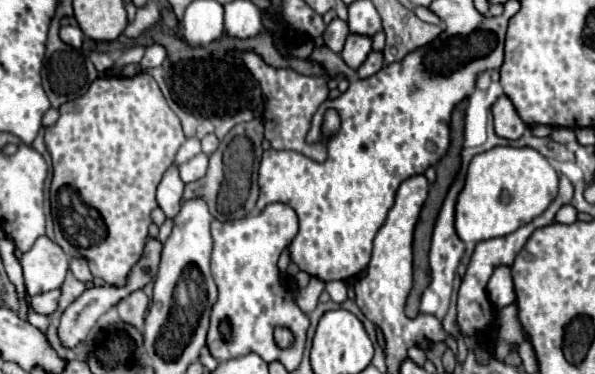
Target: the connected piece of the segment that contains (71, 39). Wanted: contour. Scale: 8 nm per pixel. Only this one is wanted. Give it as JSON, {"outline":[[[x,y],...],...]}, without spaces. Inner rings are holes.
{"outline":[[[72,25],[62,27],[60,29],[60,39],[64,43],[68,43],[68,45],[72,45],[72,47],[78,49],[82,45],[82,31],[80,31],[80,27],[72,27]]]}

